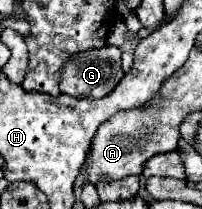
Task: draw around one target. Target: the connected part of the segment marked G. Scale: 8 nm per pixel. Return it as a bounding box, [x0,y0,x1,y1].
[62,45,124,97]

